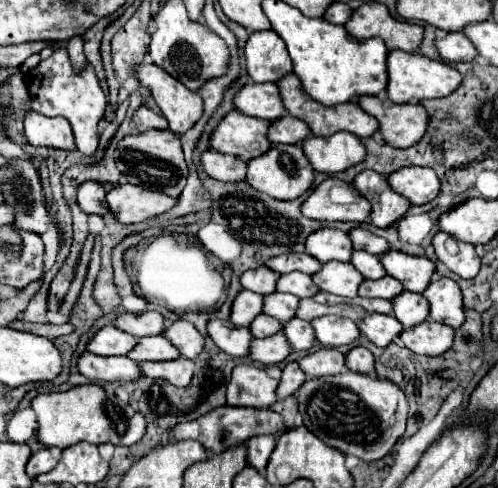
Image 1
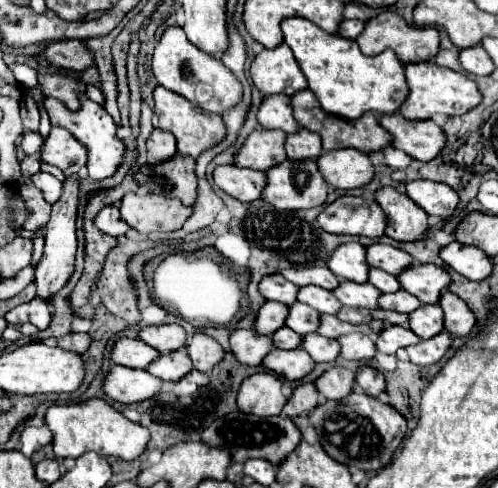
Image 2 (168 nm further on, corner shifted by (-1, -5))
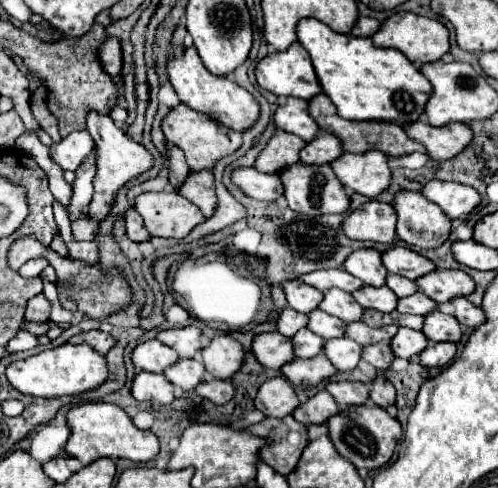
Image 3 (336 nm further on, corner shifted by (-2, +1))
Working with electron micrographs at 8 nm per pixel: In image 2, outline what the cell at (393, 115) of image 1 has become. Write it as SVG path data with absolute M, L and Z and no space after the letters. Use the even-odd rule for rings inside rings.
M383 115L379 123L395 137L393 147L405 151L417 161L435 159L445 147L445 131L429 121L409 121L403 115Z

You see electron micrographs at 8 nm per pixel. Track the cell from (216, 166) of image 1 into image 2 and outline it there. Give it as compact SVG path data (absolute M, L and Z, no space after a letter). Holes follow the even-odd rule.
M221 165L213 173L215 185L239 201L257 201L267 183L263 171L241 169L235 165Z

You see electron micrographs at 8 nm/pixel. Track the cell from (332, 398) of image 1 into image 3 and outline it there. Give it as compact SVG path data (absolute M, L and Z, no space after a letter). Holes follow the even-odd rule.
M364 403L352 407L348 413L332 415L326 421L330 441L334 443L336 451L348 459L356 469L378 469L386 465L402 437L402 425L398 419L390 417L384 407L378 407L374 403Z

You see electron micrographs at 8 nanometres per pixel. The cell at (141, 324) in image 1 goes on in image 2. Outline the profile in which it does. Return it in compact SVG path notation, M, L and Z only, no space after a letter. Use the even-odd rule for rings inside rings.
M181 325L145 327L139 331L139 339L155 347L159 353L171 353L187 347L187 331Z

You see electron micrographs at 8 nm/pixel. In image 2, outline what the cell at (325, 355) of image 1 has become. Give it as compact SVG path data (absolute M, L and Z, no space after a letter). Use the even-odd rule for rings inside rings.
M333 367L315 381L315 387L325 395L325 399L341 401L341 397L349 395L355 387L355 373L343 367Z

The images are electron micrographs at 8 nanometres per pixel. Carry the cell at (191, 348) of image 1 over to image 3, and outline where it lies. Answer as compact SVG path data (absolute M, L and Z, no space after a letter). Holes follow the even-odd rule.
M216 335L210 345L200 349L200 359L214 379L230 379L234 375L234 369L242 365L242 345L228 337L228 335Z

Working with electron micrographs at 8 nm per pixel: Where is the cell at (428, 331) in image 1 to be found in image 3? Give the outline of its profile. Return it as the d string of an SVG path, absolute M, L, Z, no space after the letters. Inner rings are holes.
M442 341L442 343L430 343L422 353L420 353L420 361L424 367L442 367L448 365L456 355L456 345L450 341Z

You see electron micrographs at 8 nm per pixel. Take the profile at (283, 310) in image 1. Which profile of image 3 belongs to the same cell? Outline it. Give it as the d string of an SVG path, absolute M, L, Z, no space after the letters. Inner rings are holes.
M314 309L308 313L308 325L306 325L312 333L324 337L324 339L330 339L330 337L342 337L342 327L344 327L344 321L338 319L338 317L332 317L328 315L326 311L320 311L320 309Z

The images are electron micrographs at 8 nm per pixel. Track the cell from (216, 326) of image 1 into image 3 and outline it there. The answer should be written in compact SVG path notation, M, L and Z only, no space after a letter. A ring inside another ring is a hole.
M276 331L274 333L258 333L258 335L254 335L252 353L262 365L266 365L270 369L280 369L286 361L294 359L290 339L282 337Z

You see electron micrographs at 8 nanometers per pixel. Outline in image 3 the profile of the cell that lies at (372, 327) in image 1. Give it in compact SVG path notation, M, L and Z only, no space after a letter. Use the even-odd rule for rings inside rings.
M400 327L398 333L390 341L392 353L398 357L404 357L404 359L416 357L426 345L428 345L428 339L422 331L414 331L414 329L406 329L406 327Z

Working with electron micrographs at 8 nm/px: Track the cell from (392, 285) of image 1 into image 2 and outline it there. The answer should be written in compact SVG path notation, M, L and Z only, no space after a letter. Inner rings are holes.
M399 289L397 293L385 293L379 299L381 309L391 309L397 313L413 313L417 307L421 307L421 301L407 293L405 289Z

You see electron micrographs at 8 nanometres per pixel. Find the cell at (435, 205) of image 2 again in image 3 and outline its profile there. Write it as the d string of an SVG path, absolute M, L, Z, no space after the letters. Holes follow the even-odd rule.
M440 179L428 181L422 187L422 195L436 203L450 219L466 217L480 203L480 195L472 187Z

